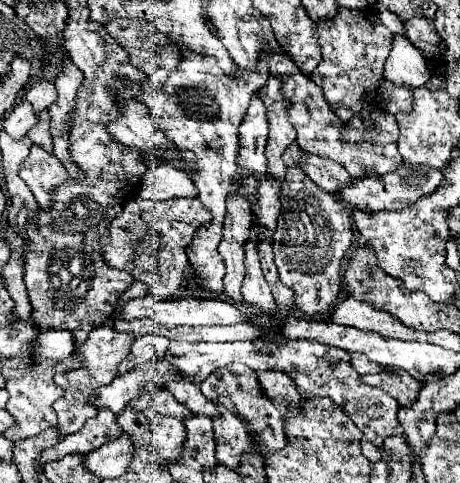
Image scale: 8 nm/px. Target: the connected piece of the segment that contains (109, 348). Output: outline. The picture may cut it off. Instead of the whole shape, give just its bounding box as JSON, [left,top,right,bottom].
[53,317,133,437]

